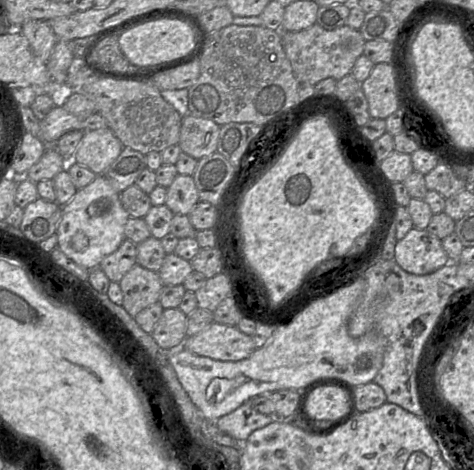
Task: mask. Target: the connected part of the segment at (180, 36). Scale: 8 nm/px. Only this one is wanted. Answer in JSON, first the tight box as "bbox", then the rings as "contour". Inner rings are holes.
{"bbox":[119,19,194,68],"contour":[[[161,19],[138,25],[125,33],[119,39],[119,47],[123,55],[139,68],[151,68],[165,61],[187,54],[193,47],[194,39],[191,28],[179,20]]]}

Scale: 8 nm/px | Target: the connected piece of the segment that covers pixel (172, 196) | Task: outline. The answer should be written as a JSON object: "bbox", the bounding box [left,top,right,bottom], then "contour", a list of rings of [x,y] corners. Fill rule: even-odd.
{"bbox":[165,174,199,215],"contour":[[[178,174],[167,188],[165,205],[174,215],[188,215],[199,201],[192,176]]]}

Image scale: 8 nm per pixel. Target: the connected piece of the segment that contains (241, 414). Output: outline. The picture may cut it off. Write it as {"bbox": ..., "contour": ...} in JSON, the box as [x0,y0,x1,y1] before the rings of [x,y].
{"bbox":[216,401,277,440],"contour":[[[247,401],[233,412],[216,420],[218,428],[238,440],[247,440],[249,435],[277,419],[254,410]]]}

